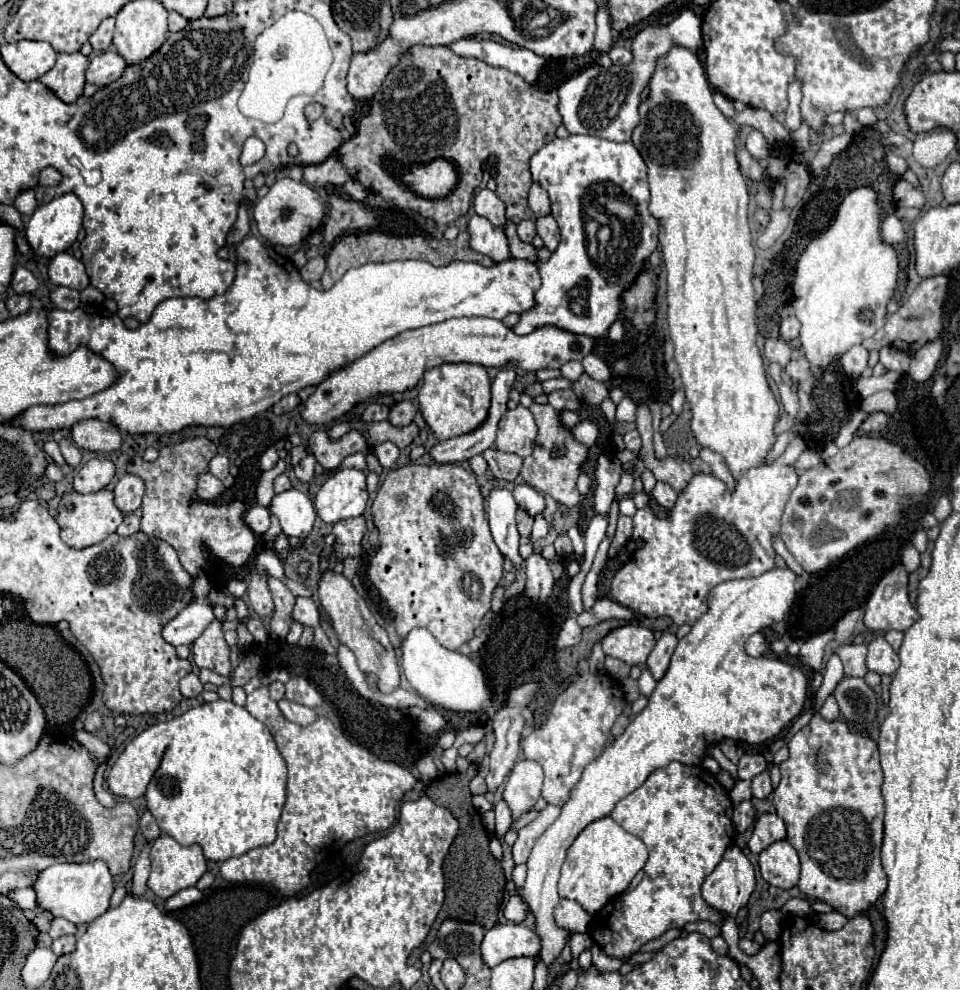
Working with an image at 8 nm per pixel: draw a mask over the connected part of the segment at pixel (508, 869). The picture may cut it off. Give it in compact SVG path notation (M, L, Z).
M502 840L502 848L504 848L504 860L502 860L502 868L504 868L504 874L510 882L512 878L512 868L514 868L514 860L512 860L512 846L508 846L504 840Z

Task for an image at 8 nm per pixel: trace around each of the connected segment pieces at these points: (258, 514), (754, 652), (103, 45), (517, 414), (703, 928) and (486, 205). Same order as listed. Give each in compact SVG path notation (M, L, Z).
M254 504L252 508L248 508L244 520L260 536L270 528L270 514L268 514L268 510L264 506L258 506L258 504Z
M752 634L748 640L746 640L746 652L750 656L762 656L762 652L766 650L766 640L762 634Z
M114 18L102 20L98 30L90 36L90 44L94 52L106 52L112 46L112 32L114 32Z
M518 404L514 410L508 410L504 418L500 418L496 438L498 450L526 458L528 454L532 454L534 440L536 440L536 422L528 408Z
M697 921L688 923L684 927L684 929L688 933L699 932L706 936L708 939L712 939L721 934L721 928L717 927L716 925L708 921Z
M484 188L476 194L472 206L478 216L488 218L498 228L504 228L504 222L508 222L506 220L506 204L488 188Z

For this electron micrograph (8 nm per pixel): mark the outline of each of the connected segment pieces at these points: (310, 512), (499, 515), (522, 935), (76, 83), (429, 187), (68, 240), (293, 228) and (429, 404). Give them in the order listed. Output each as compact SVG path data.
M292 488L282 494L276 494L272 498L270 510L280 520L282 532L286 536L300 538L300 540L308 538L316 520L316 510L314 510L312 500L304 492Z
M494 488L488 500L488 524L500 554L512 564L514 572L522 572L524 558L520 556L520 534L516 530L516 502L506 488Z
M496 924L486 930L482 940L482 962L488 968L498 966L500 962L516 956L536 956L540 952L540 936L534 930L528 930L524 924Z
M80 52L74 54L58 54L56 64L44 76L38 78L44 86L48 86L62 102L76 102L84 90L84 70L88 66L88 56Z
M434 160L424 166L412 166L400 174L400 180L424 198L442 198L456 184L456 170L448 160Z
M64 194L54 198L48 204L42 204L36 208L36 212L30 216L28 224L26 224L26 242L30 244L32 252L38 258L54 258L56 254L64 252L66 248L72 246L72 242L76 240L80 228L82 228L82 204L74 194Z
M280 178L276 180L268 194L256 204L254 208L254 220L258 226L258 232L270 242L270 244L282 244L282 246L294 246L302 238L306 238L310 232L314 232L324 218L324 202L320 200L320 194L312 190L304 182L296 182L292 178Z
M440 364L424 374L418 400L420 412L436 440L468 434L468 430L476 430L476 426L480 426L484 418L488 418L490 378L486 374L486 368L478 364Z

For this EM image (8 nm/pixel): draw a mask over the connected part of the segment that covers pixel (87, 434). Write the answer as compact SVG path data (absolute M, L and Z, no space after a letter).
M94 418L80 420L72 426L72 440L82 450L102 452L102 454L114 452L122 444L120 430L114 424Z

